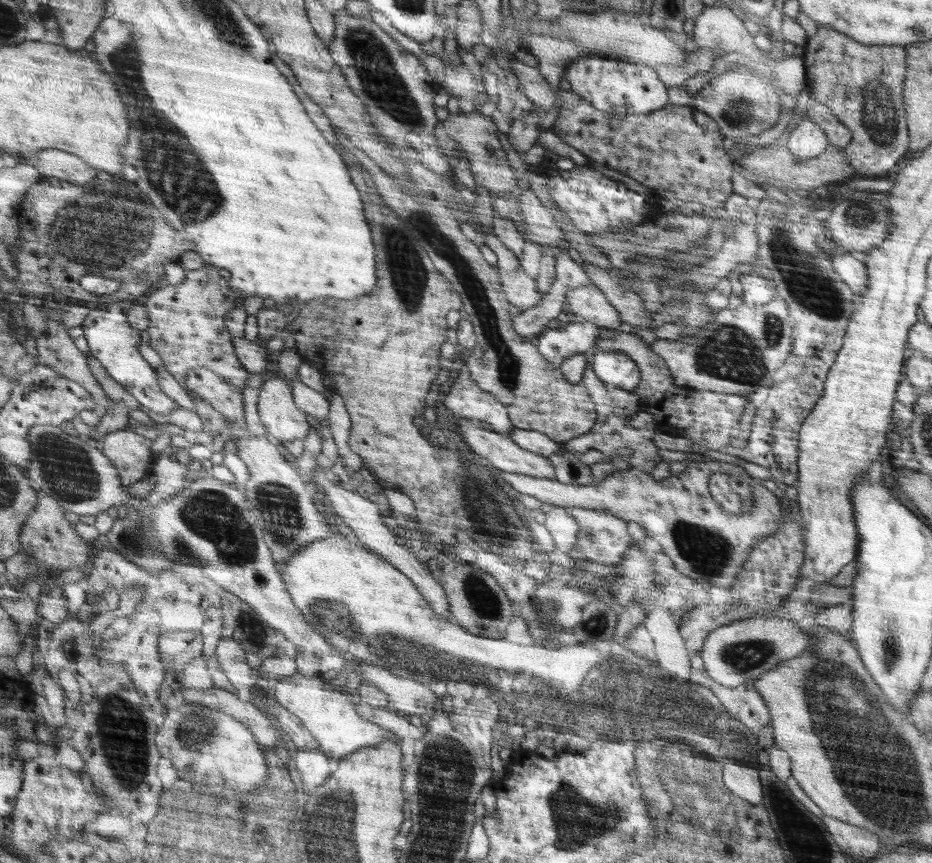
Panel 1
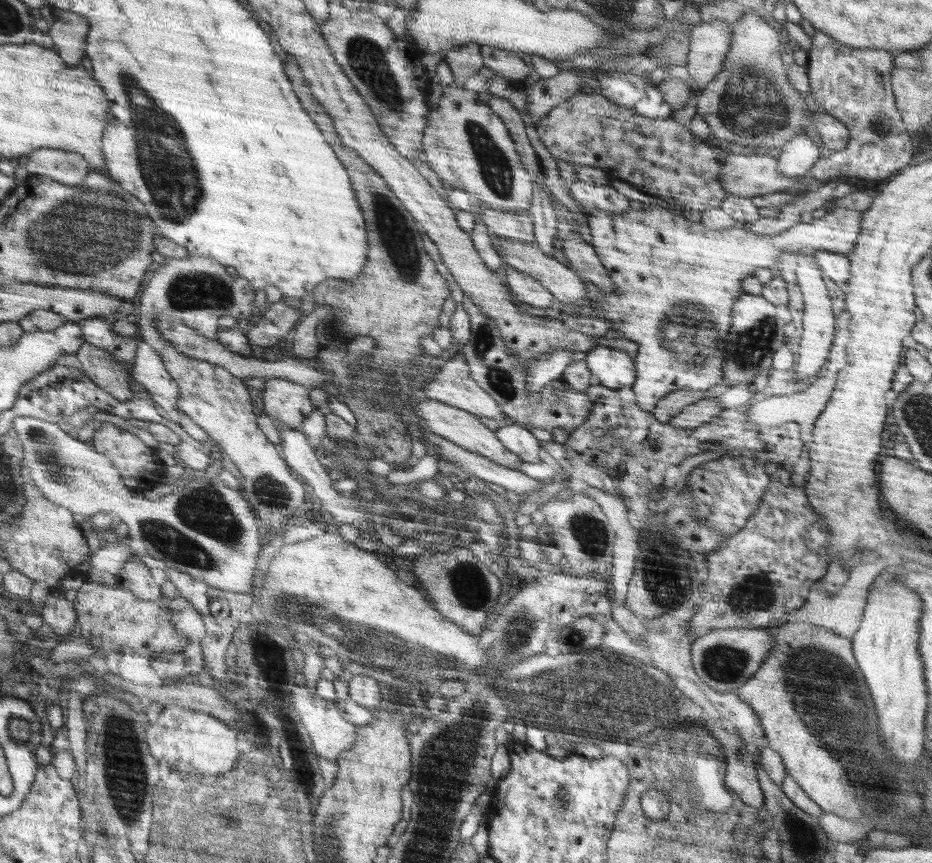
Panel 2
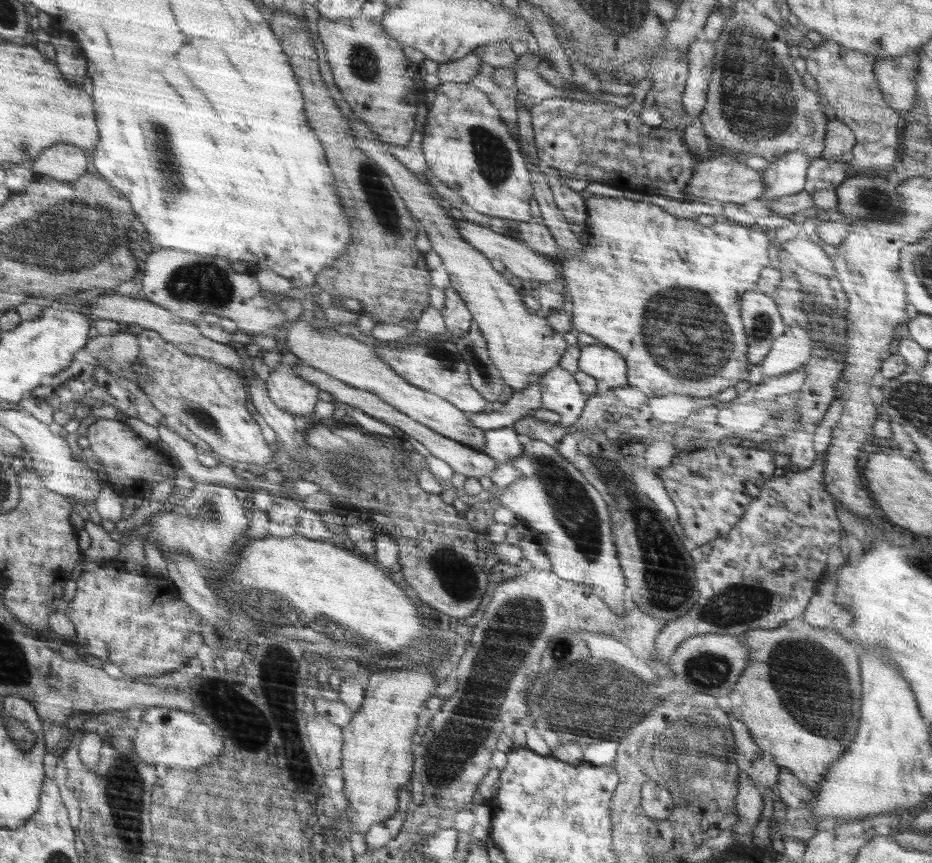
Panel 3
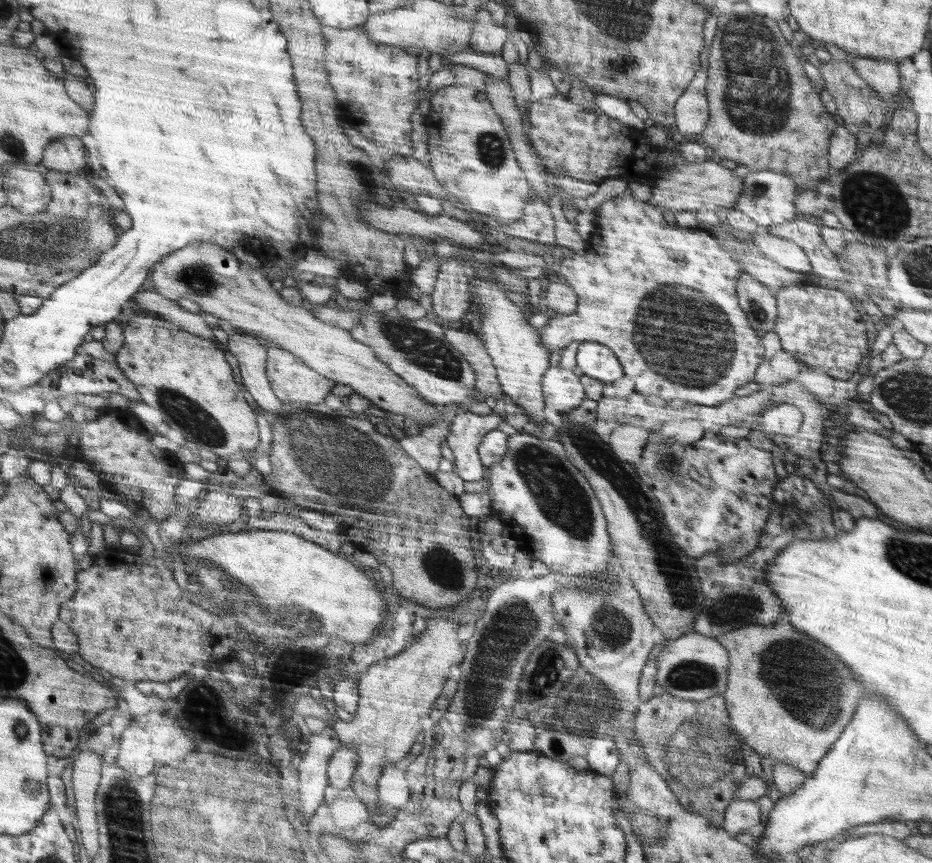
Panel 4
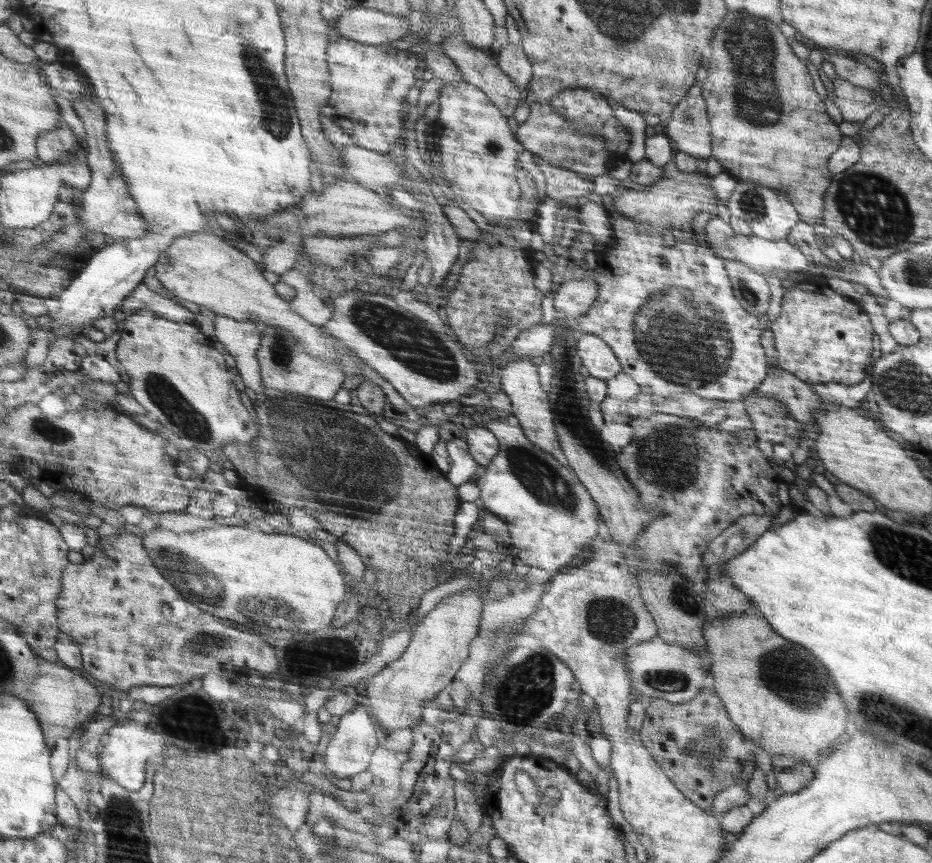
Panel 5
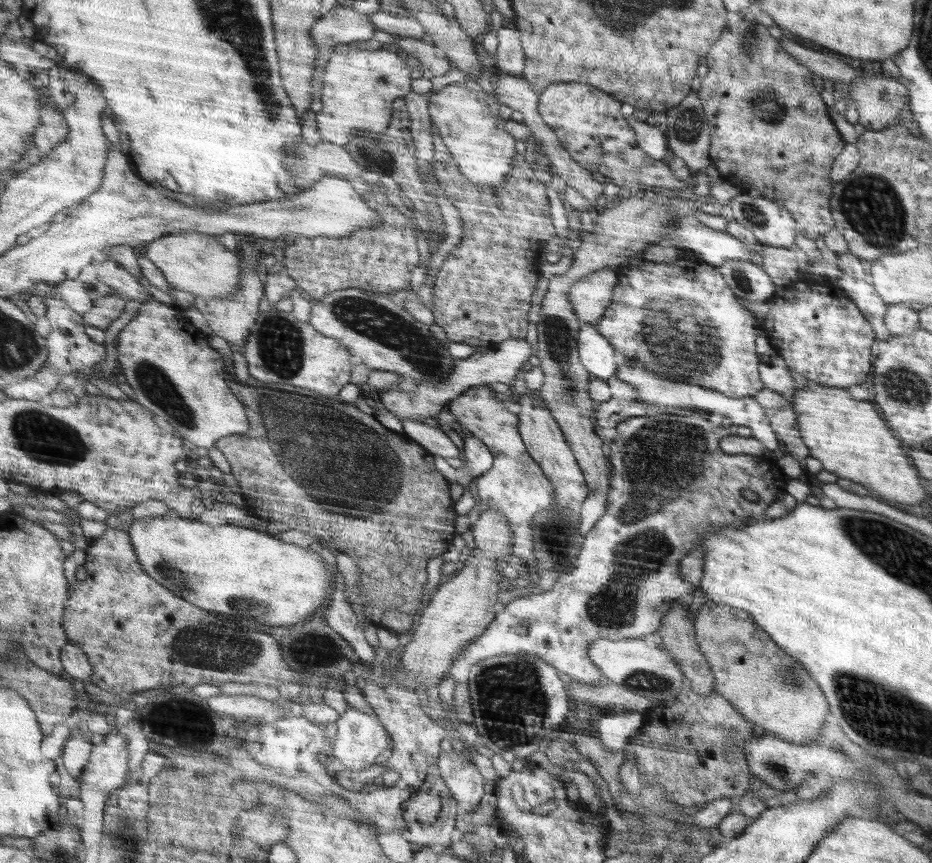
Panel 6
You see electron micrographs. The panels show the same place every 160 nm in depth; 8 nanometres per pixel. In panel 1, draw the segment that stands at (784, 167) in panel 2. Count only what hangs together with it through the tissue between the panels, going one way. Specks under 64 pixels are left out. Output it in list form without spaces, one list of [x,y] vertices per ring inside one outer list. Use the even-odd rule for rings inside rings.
[[[806,116],[800,124],[792,126],[785,146],[794,158],[808,160],[825,152],[829,145],[829,137],[822,127]]]

